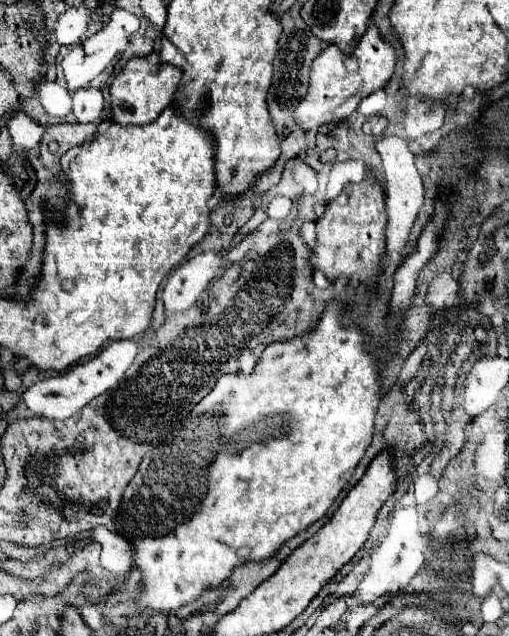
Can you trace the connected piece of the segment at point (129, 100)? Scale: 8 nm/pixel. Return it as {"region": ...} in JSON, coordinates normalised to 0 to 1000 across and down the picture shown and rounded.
{"region":[[[263,88],[240,107],[240,113],[220,126],[216,135],[216,164],[220,189],[232,195],[291,195],[310,186],[310,179],[338,164],[342,145],[358,123],[358,110],[346,104],[310,101],[295,88]]]}

